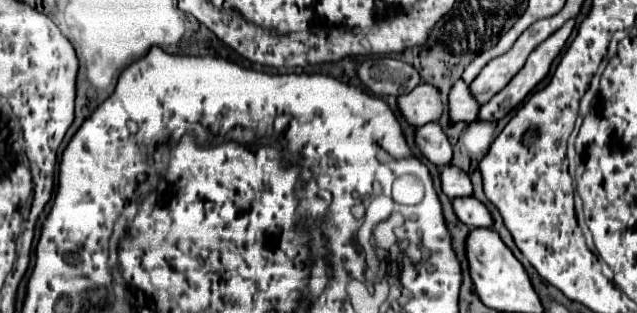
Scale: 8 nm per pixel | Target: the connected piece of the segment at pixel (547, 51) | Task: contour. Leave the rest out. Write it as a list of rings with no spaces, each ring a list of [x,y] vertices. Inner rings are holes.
[[[569,19],[559,31],[555,31],[549,39],[545,39],[533,53],[529,55],[523,69],[509,81],[509,85],[497,93],[489,103],[485,103],[479,111],[479,119],[497,121],[507,115],[507,111],[515,109],[549,73],[551,63],[565,47],[575,27],[575,19]]]

